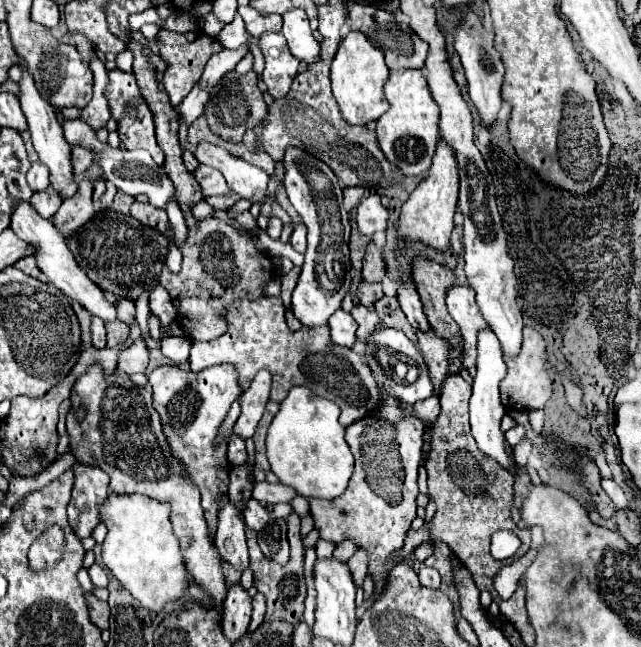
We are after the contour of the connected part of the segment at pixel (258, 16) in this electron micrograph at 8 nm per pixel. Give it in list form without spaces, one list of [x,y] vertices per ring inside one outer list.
[[[239,7],[239,15],[245,21],[247,31],[253,37],[259,37],[265,31],[281,31],[281,15],[265,15],[265,13],[257,13],[253,7]]]

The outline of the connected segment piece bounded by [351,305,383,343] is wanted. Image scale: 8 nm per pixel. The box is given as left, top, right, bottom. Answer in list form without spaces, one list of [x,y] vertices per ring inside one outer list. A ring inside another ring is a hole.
[[[355,305],[353,309],[351,309],[351,315],[353,315],[353,319],[357,321],[357,325],[359,325],[359,329],[357,329],[357,339],[359,341],[367,341],[373,333],[377,333],[377,329],[383,329],[381,327],[381,319],[379,319],[379,315],[373,311],[373,309],[367,309],[367,307],[363,307],[363,305]]]

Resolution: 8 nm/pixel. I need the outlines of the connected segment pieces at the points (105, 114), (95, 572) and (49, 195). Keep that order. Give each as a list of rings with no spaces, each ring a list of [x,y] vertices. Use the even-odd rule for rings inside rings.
[[[97,59],[95,63],[91,63],[91,71],[93,71],[93,99],[89,101],[89,105],[83,109],[81,113],[81,119],[89,125],[99,125],[99,127],[105,127],[105,123],[109,121],[111,117],[111,111],[109,111],[109,103],[107,103],[107,97],[105,97],[105,87],[107,87],[107,69],[105,65]]]
[[[97,563],[89,569],[89,577],[91,577],[95,587],[107,587],[107,583],[109,583],[109,577],[107,577],[105,569],[101,565],[97,565]]]
[[[49,185],[49,189],[45,189],[45,191],[41,191],[41,193],[33,193],[33,197],[31,197],[31,205],[37,209],[37,213],[41,215],[41,217],[45,217],[45,219],[49,219],[49,217],[53,217],[55,213],[57,213],[57,209],[59,209],[59,205],[61,205],[61,195]]]

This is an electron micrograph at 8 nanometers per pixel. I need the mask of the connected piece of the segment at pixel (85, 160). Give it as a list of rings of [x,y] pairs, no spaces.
[[[73,147],[71,149],[71,163],[73,163],[73,175],[79,177],[93,165],[93,159],[91,159],[91,153],[87,149]]]

